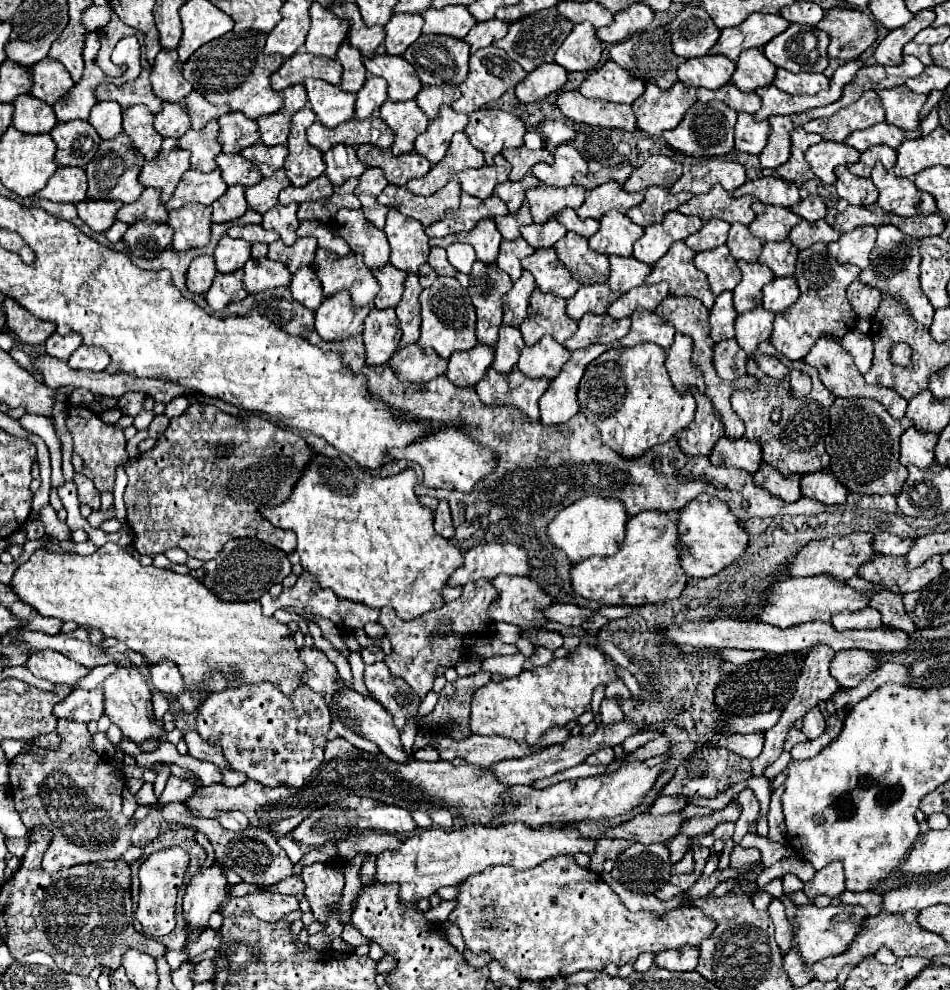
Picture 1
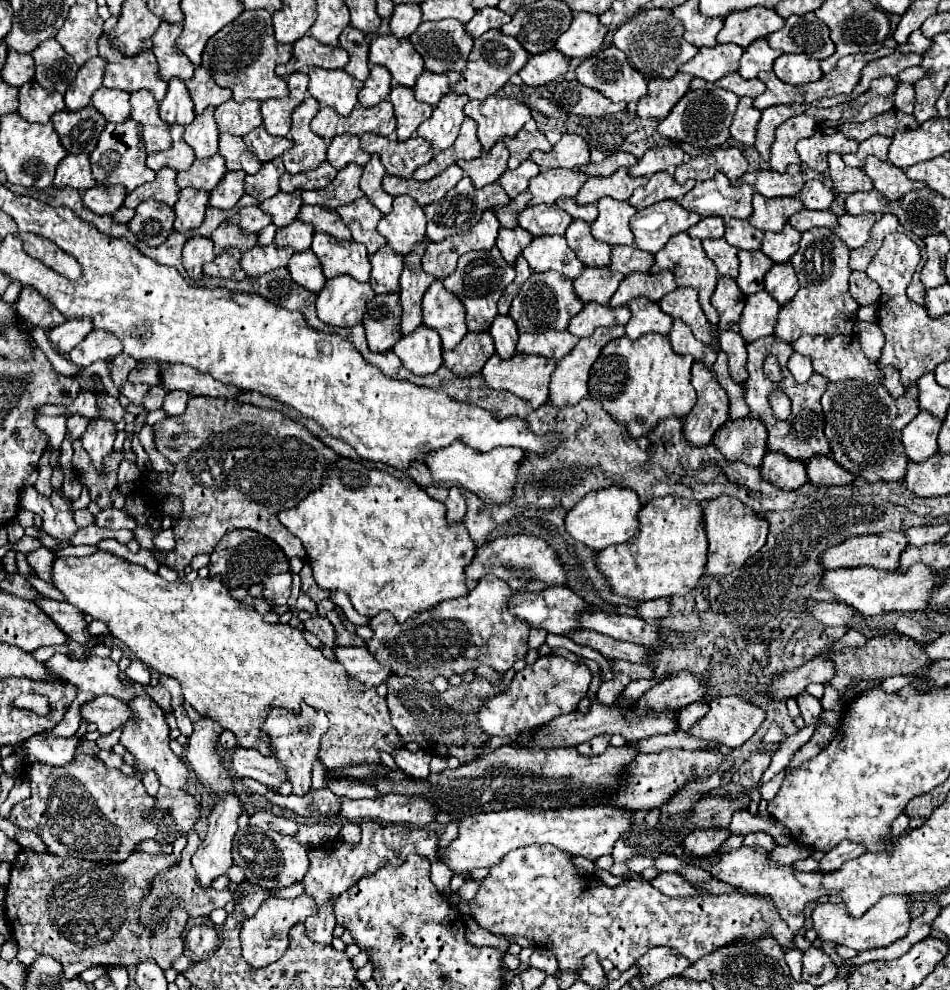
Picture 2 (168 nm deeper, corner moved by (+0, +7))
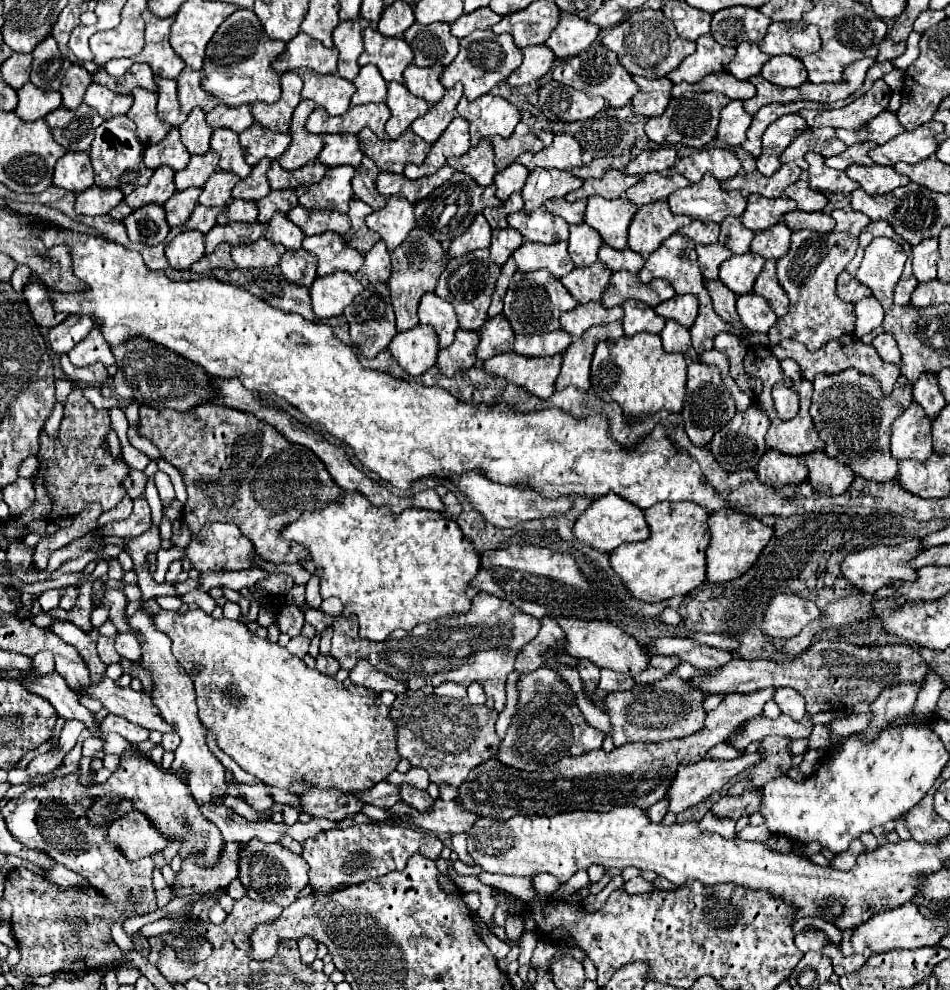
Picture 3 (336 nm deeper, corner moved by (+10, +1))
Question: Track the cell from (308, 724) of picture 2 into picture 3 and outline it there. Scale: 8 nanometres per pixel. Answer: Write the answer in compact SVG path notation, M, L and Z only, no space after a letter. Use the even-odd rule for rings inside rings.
M334 789L306 791L298 795L298 799L304 813L310 813L314 817L326 817L330 821L340 821L344 817L356 815L362 807L362 801L356 795L344 795Z

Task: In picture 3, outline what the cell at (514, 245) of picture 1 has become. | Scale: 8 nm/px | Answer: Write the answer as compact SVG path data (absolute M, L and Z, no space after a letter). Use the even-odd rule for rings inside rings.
M512 227L492 229L490 257L492 257L498 265L504 265L506 259L512 255L512 251L518 249L522 243L524 243L522 235L520 235L516 229L512 229Z

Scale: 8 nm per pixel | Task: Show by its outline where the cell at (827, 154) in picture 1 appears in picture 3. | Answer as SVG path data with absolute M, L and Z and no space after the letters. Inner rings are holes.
M828 127L826 129L806 129L784 149L780 161L796 163L802 171L808 171L808 163L804 159L808 151L814 151L824 157L832 157L832 155L840 155L842 151L846 151L846 145L840 139L836 139L834 129L828 129Z

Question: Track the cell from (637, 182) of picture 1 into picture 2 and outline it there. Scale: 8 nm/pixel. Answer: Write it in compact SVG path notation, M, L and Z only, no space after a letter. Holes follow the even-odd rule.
M654 147L646 151L644 157L638 159L634 167L630 167L630 175L650 177L658 171L666 171L668 167L680 165L682 157L684 157L684 151L680 147Z

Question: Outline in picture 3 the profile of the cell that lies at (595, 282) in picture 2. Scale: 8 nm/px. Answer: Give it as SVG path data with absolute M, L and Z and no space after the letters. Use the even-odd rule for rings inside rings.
M596 261L590 267L572 269L572 273L562 279L562 283L578 303L588 303L602 299L602 293L610 283L610 275L612 273Z

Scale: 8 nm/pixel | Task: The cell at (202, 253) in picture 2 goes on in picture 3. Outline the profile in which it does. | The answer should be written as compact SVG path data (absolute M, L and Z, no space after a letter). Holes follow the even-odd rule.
M184 231L174 237L172 243L166 247L166 257L172 269L186 271L192 263L204 257L204 235L198 231Z

